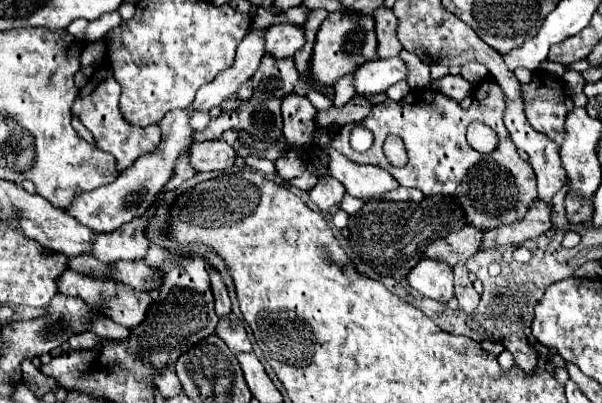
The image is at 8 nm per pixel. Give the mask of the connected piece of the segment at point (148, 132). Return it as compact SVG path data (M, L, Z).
M103 65L99 69L95 69L91 81L79 89L79 95L71 105L71 113L93 133L99 149L103 149L115 157L117 171L121 173L135 159L139 159L145 153L153 153L159 147L161 131L159 131L159 125L149 125L147 129L131 127L131 123L127 123L119 111L119 93L121 93L119 83L111 75L111 69Z

